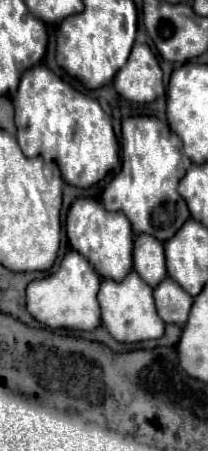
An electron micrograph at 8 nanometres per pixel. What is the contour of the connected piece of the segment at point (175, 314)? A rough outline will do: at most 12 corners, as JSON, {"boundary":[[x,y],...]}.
{"boundary":[[172,278],[154,288],[158,316],[184,326],[192,296]]}

